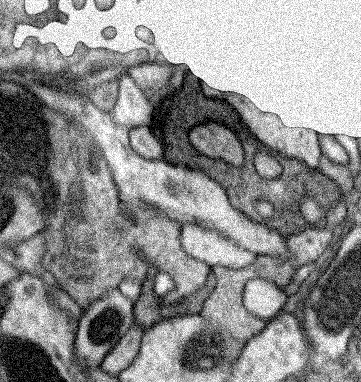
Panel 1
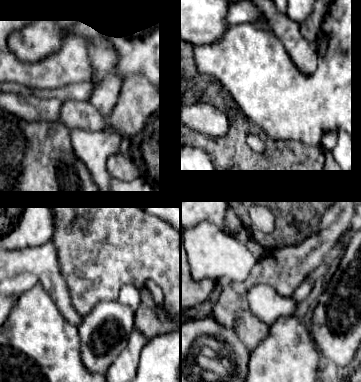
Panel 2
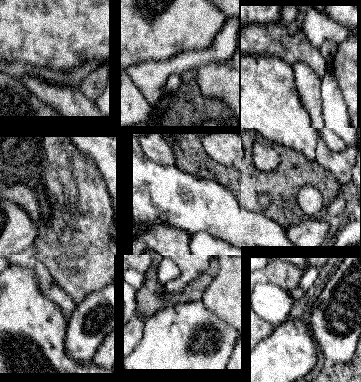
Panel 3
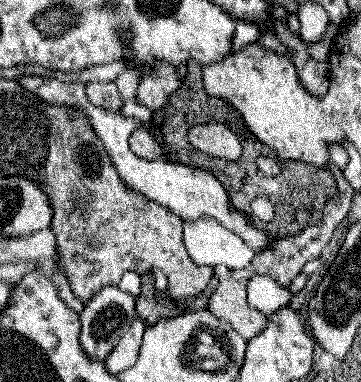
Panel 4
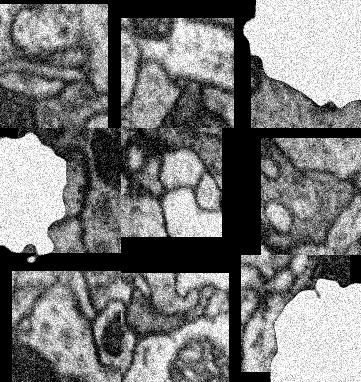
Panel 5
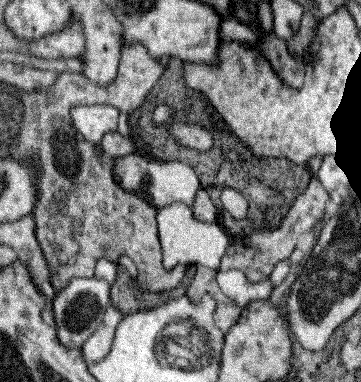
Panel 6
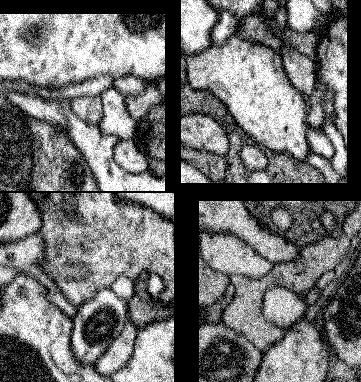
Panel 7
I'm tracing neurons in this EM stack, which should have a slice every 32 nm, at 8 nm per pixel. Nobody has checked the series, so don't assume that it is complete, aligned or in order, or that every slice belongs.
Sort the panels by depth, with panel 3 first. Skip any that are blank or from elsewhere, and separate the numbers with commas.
3, 1, 7, 4, 2, 6, 5

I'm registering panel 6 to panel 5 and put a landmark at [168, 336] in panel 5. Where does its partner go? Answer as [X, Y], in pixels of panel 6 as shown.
[152, 313]

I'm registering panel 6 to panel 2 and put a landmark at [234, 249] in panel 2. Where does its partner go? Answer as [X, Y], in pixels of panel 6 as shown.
[207, 235]

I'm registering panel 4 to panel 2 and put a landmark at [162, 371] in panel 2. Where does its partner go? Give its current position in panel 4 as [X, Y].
[164, 355]

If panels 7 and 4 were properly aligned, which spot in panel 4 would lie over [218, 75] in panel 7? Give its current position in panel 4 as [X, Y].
[232, 83]

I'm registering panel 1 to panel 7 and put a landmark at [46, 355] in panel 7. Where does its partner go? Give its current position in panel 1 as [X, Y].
[53, 353]

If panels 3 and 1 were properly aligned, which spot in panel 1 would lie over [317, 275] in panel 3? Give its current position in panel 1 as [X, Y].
[307, 272]

